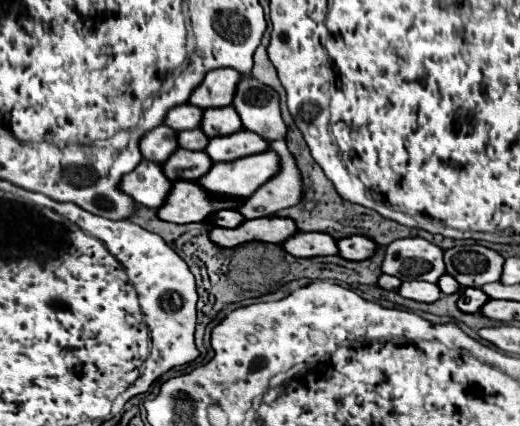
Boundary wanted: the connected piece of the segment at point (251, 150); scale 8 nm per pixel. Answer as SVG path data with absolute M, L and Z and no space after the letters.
M239 130L229 136L211 138L209 146L205 148L205 152L211 156L213 162L231 162L243 156L261 154L265 150L269 150L269 142L247 130Z

